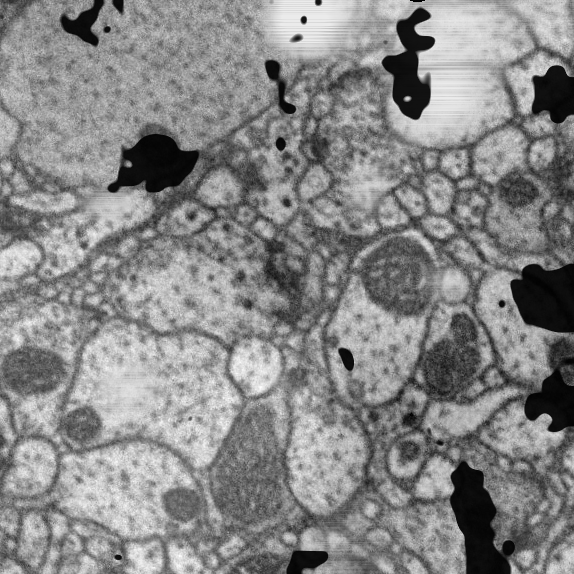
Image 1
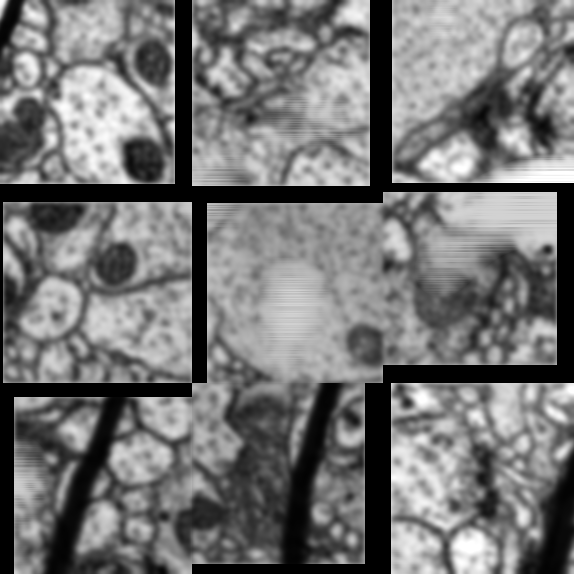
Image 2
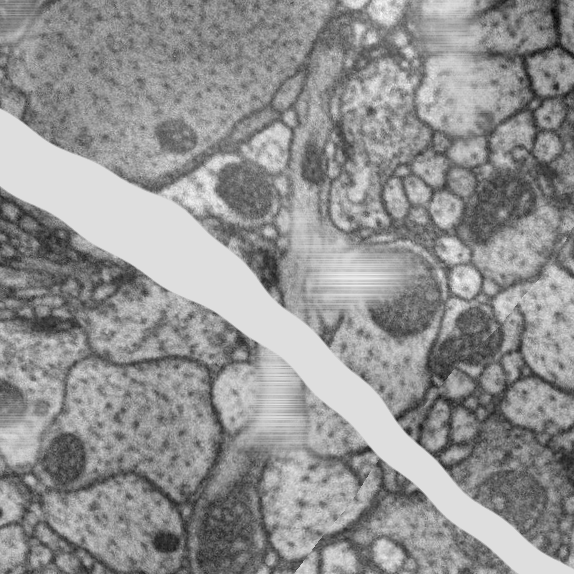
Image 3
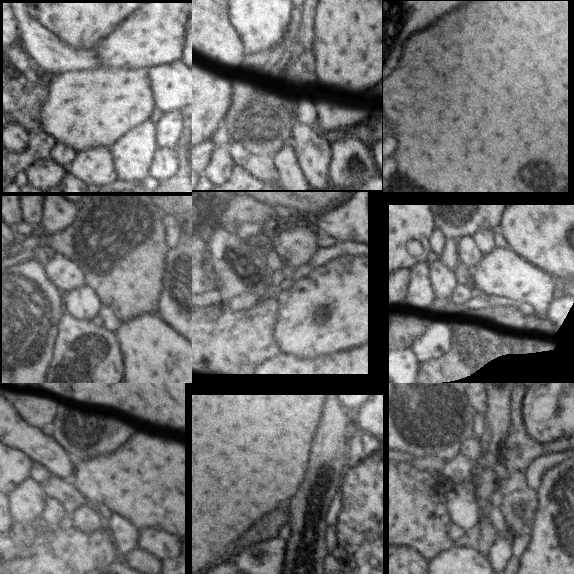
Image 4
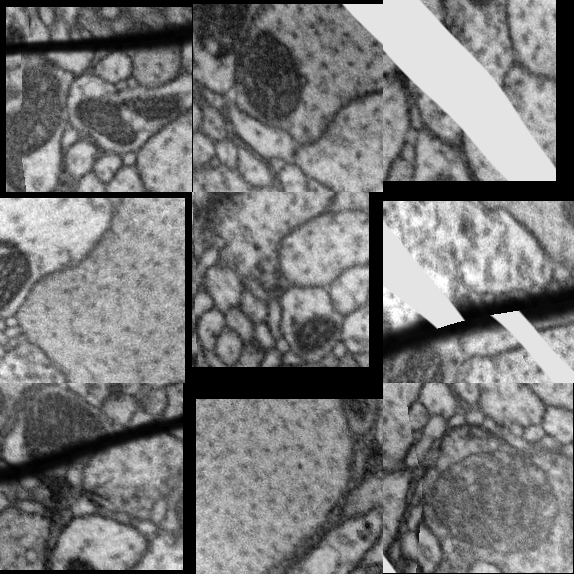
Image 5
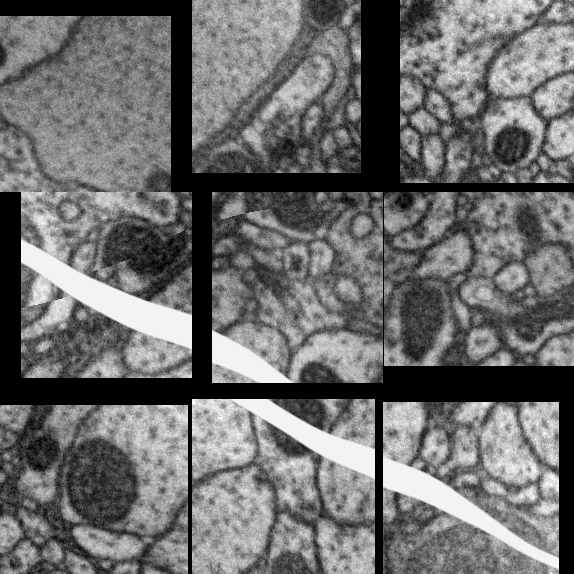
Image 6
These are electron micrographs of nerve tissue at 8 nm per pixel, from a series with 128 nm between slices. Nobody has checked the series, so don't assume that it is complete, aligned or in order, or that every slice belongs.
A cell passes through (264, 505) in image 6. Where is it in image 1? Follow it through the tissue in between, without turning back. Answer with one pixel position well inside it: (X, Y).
(140, 490)

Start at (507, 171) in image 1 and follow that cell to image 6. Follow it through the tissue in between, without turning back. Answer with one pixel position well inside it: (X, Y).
(556, 98)

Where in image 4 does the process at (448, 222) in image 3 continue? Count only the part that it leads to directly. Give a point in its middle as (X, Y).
(59, 214)

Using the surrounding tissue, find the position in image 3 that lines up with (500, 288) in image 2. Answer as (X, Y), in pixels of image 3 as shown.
(565, 492)

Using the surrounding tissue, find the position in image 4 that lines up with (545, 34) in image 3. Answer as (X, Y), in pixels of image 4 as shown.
(160, 49)

